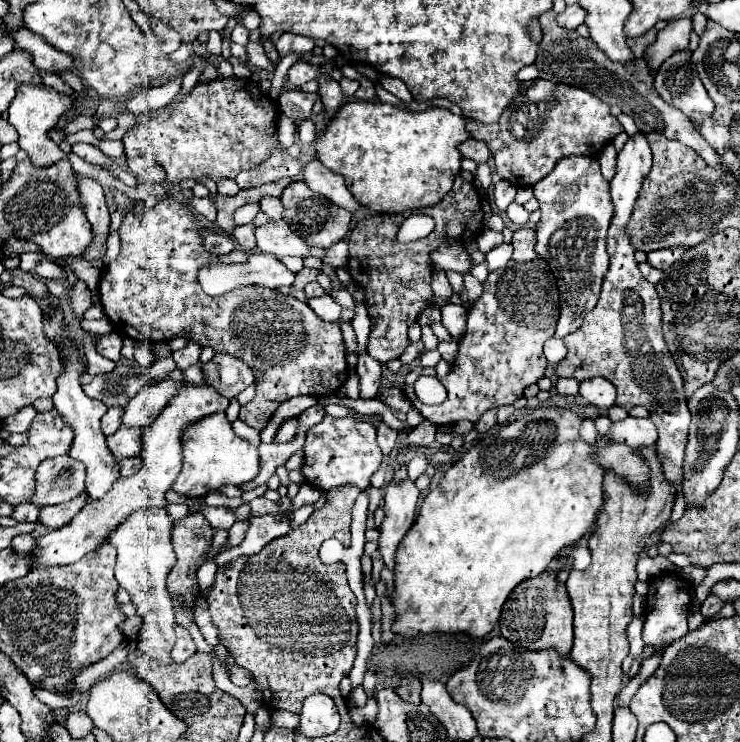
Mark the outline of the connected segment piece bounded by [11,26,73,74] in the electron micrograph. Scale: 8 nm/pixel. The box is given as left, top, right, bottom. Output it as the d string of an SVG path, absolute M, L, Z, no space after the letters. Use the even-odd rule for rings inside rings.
M21 26L21 28L13 30L11 36L15 40L15 48L19 48L23 52L29 52L39 70L59 74L61 70L71 70L73 68L73 58L69 58L69 54L63 54L63 52L55 50L53 46L49 46L45 42L45 38L41 38L39 34L33 34L29 28Z

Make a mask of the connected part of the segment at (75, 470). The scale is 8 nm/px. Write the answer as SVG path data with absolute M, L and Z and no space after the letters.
M49 458L37 468L37 492L33 504L61 504L69 502L85 488L85 468L73 458Z

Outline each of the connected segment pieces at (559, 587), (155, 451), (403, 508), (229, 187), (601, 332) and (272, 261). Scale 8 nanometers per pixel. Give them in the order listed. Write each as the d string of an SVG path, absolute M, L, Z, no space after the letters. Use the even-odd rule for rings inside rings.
M555 572L543 574L521 582L507 602L499 618L501 636L525 650L555 650L559 656L567 656L573 646L573 608L565 590L565 584L555 582Z
M185 384L177 398L165 406L165 410L155 418L155 422L145 430L143 436L143 466L137 474L129 478L119 478L115 486L101 498L99 502L87 504L67 526L61 526L57 530L51 530L37 538L37 558L41 558L43 564L73 564L81 560L85 554L93 552L101 542L105 542L107 534L119 526L131 512L139 508L151 508L151 506L167 506L165 492L173 486L177 480L181 466L183 466L183 432L187 426L199 422L201 418L225 412L229 406L227 398L221 398L213 388Z
M407 478L401 484L389 484L385 490L385 520L381 524L379 552L387 568L395 568L397 546L415 522L415 508L419 500L419 490Z
M219 178L219 180L217 180L217 192L219 192L221 196L235 196L239 190L241 190L241 188L237 186L235 180L227 180L227 178Z
M637 134L635 138L629 138L627 144L623 146L623 150L617 156L617 170L615 176L611 178L611 200L615 206L615 214L611 218L611 226L609 226L609 234L607 234L607 254L611 258L609 270L603 278L601 284L601 296L597 306L587 312L583 324L579 330L567 334L563 340L569 348L565 362L561 362L555 370L555 374L561 378L577 378L587 380L593 376L603 376L607 378L615 388L617 388L617 400L615 404L631 410L633 406L645 406L651 412L651 418L659 430L659 440L655 446L655 452L659 456L661 468L663 468L663 476L665 482L675 486L675 502L673 502L673 510L669 520L665 522L671 524L675 520L681 518L681 514L685 512L685 496L683 496L683 458L685 458L685 446L687 446L687 432L689 432L689 422L691 422L691 414L687 408L687 396L685 396L685 388L683 388L683 378L677 370L677 364L673 362L669 350L667 350L667 342L663 338L663 324L661 324L661 302L657 296L657 290L651 282L647 282L645 278L641 278L639 272L639 264L635 262L635 248L631 244L631 238L627 234L627 224L629 224L629 216L633 212L633 204L637 200L637 194L641 190L641 182L645 178L645 174L649 174L651 170L651 148L647 144L647 138L643 134Z
M251 254L249 260L243 264L209 264L199 270L199 284L209 296L219 296L243 284L261 284L269 288L281 288L281 286L291 286L293 280L295 280L295 274L283 262L279 262L269 254Z

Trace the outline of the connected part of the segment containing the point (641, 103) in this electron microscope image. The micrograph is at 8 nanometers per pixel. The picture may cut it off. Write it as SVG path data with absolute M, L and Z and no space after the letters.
M543 14L539 22L543 28L543 40L535 64L541 70L541 78L569 86L581 86L605 100L609 106L619 106L625 114L629 114L635 120L643 134L665 134L667 138L675 138L685 146L693 148L707 162L707 166L723 166L719 154L709 146L709 142L701 138L693 122L687 116L683 116L681 110L663 102L663 98L657 94L653 86L653 74L643 58L629 64L611 62L591 38L581 38L575 30L565 30L557 26L555 16Z

